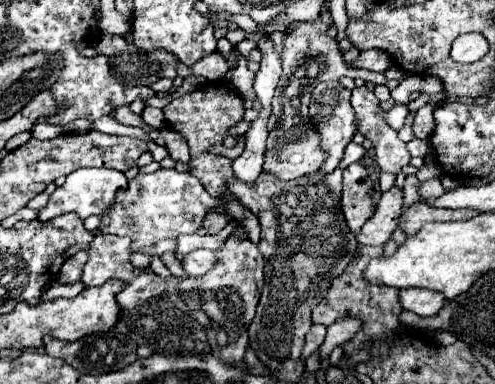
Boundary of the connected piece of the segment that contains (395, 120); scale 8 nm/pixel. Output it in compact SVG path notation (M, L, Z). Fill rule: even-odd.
M398 105L386 113L385 121L391 128L399 131L404 125L407 114L407 107L405 105Z

